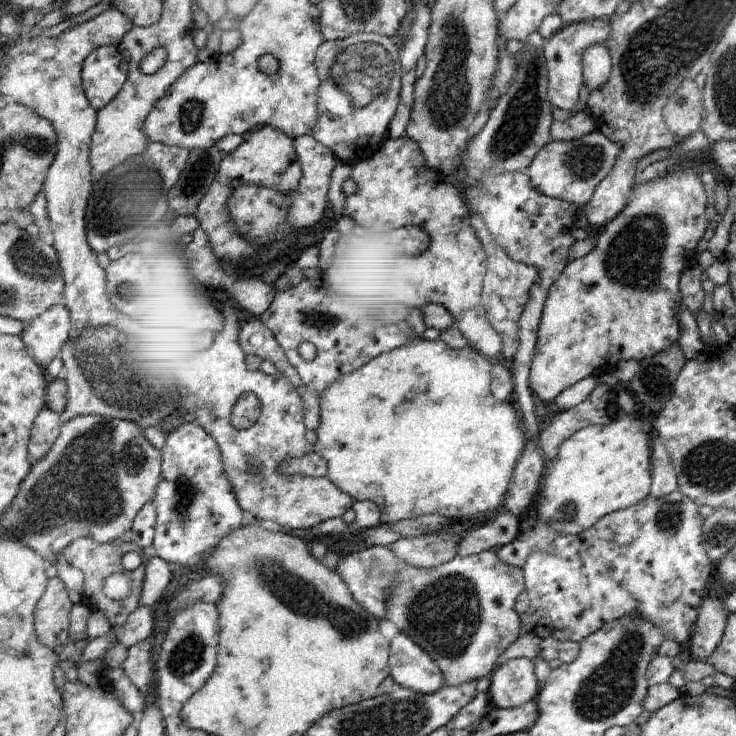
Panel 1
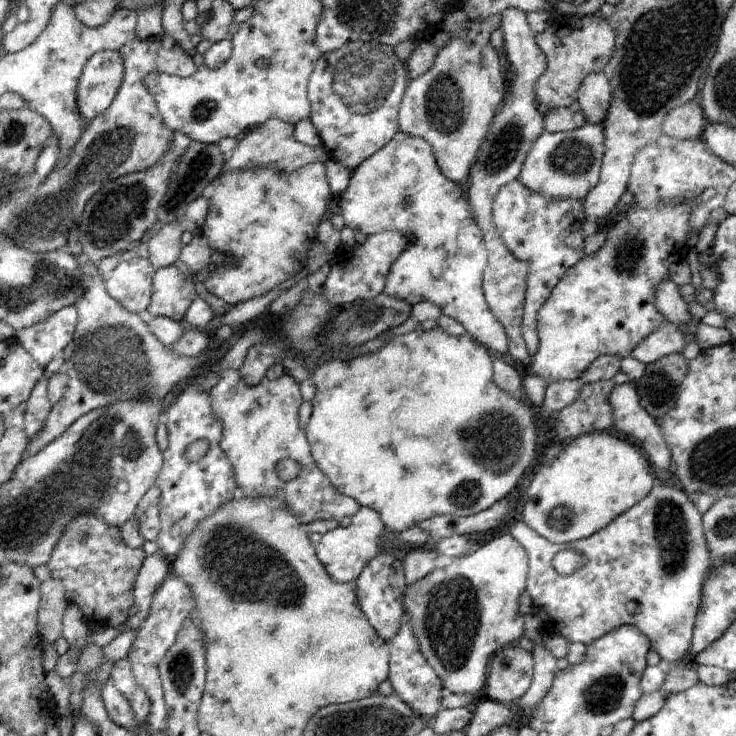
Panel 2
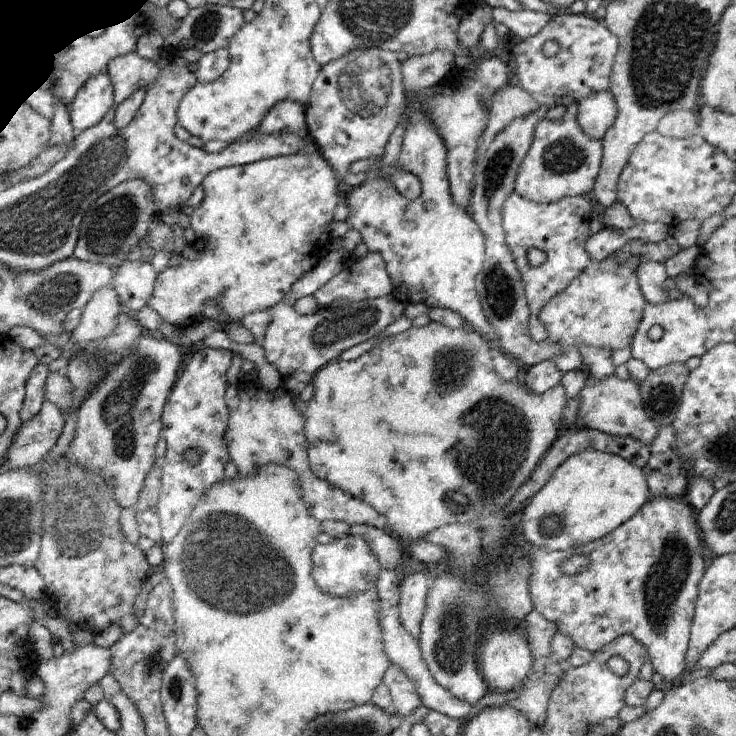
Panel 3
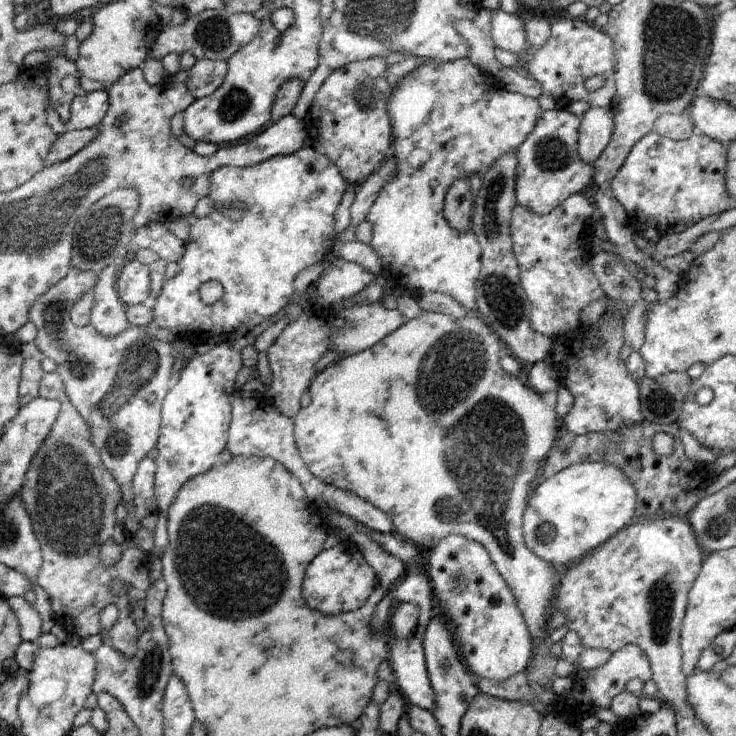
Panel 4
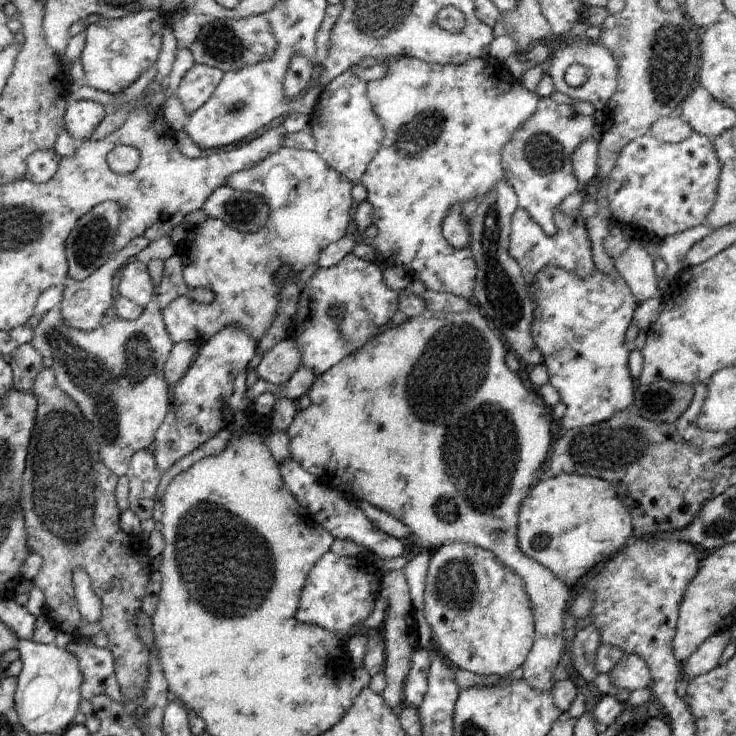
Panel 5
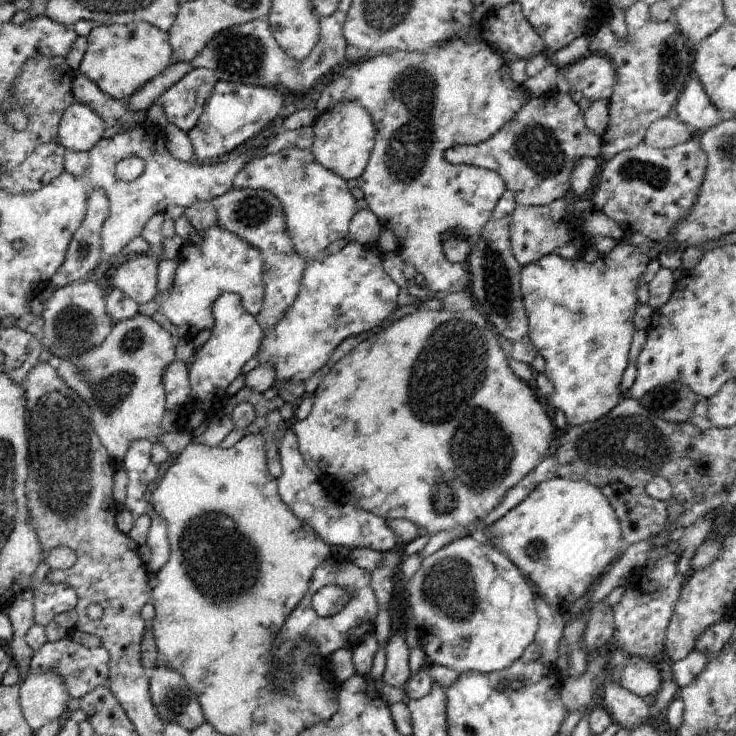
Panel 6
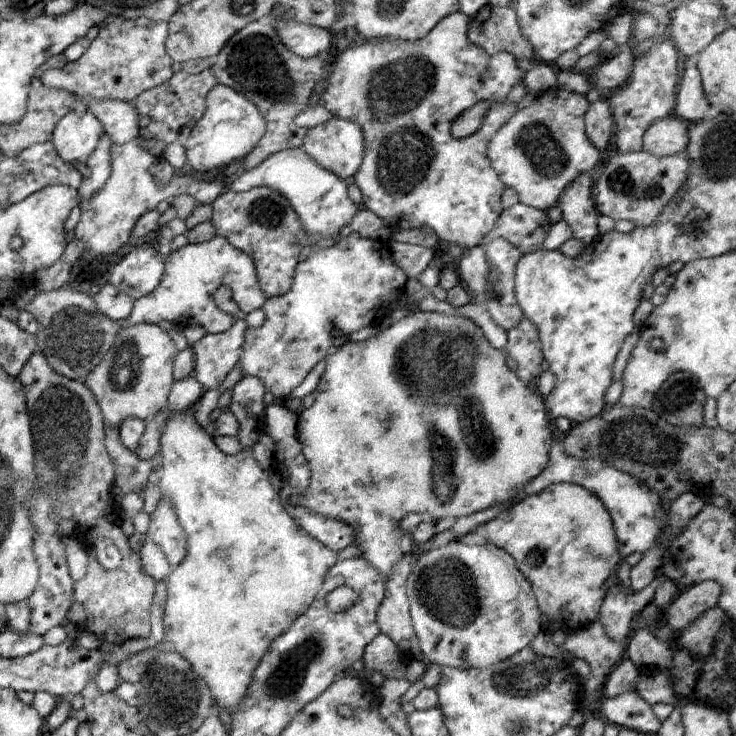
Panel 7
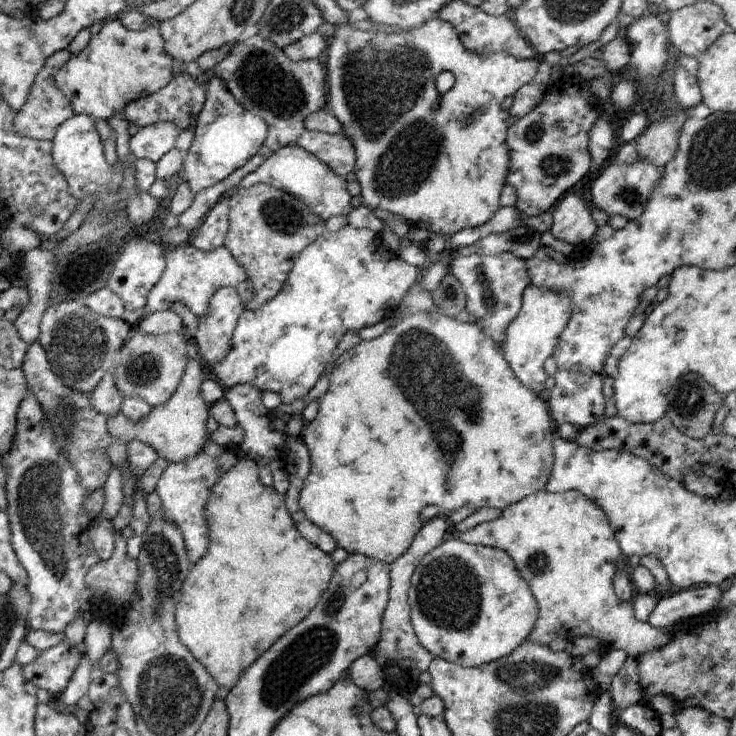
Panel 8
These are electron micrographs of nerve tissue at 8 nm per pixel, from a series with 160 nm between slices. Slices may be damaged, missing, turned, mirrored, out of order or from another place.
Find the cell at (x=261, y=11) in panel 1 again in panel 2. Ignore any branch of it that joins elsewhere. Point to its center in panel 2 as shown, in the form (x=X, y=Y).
(x=212, y=105)

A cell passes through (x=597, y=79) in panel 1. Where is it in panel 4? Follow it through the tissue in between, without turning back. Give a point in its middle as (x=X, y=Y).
(x=597, y=127)

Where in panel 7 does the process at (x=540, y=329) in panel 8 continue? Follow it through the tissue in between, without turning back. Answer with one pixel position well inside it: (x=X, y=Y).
(x=524, y=346)

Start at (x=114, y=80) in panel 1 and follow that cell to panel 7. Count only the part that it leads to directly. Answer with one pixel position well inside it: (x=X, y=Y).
(x=77, y=135)

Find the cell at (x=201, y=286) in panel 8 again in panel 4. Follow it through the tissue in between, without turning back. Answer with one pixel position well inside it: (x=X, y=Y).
(x=291, y=202)

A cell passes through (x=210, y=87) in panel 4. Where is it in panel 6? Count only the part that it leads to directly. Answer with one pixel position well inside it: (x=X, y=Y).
(x=183, y=104)

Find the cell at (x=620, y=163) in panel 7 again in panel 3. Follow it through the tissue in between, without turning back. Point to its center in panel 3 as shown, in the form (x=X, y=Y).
(x=668, y=180)

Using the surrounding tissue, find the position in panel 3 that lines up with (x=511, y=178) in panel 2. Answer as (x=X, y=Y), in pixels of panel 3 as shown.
(x=511, y=178)

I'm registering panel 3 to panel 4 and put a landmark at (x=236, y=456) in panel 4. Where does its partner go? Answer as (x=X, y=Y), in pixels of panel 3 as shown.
(x=236, y=456)

